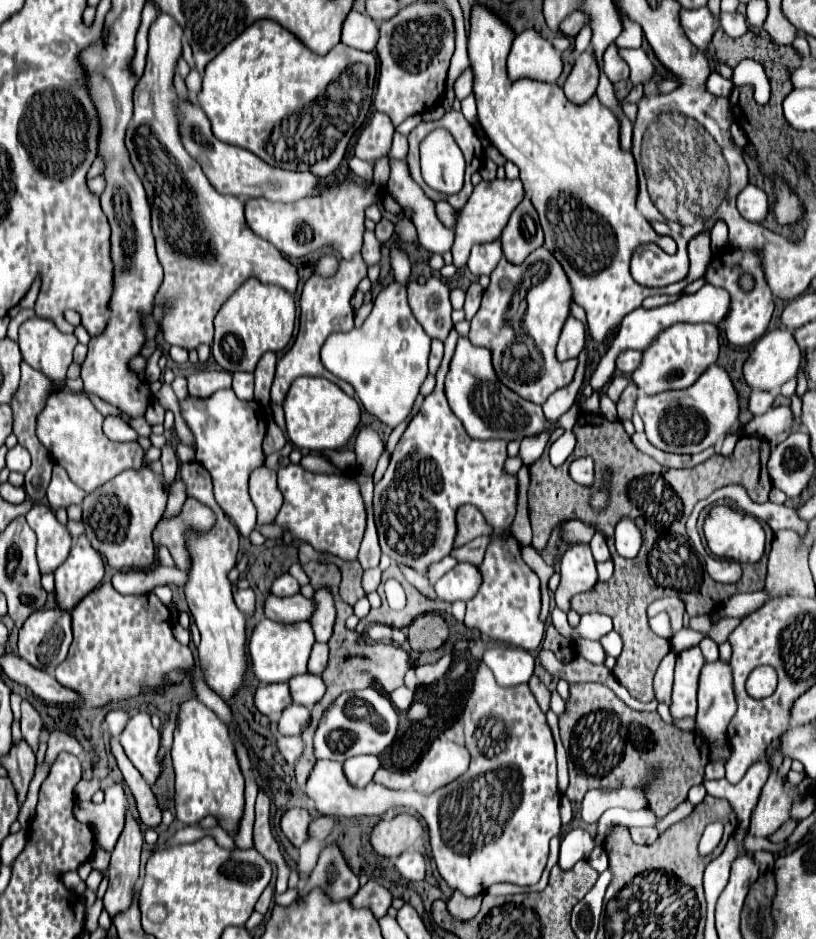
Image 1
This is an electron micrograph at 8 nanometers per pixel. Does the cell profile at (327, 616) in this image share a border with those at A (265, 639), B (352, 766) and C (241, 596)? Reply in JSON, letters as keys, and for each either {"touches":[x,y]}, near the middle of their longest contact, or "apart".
{"A":{"touches":[311,630]},"B":"apart","C":"apart"}

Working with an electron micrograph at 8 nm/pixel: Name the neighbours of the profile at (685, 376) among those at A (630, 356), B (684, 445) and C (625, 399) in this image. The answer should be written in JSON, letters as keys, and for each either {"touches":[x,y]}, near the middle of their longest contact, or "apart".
{"A":{"touches":[639,363]},"B":{"touches":[677,389]},"C":{"touches":[634,386]}}

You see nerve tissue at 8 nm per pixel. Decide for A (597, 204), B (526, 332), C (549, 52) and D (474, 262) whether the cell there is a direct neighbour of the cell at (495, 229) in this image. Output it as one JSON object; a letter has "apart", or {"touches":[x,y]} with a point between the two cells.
{"A":{"touches":[522,185]},"B":"apart","C":"apart","D":{"touches":[476,244]}}

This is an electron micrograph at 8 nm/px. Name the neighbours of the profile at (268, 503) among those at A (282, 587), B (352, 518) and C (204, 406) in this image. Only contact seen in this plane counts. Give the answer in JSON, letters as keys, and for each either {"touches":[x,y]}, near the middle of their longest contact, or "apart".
{"A":"apart","B":{"touches":[281,494]},"C":{"touches":[249,495]}}

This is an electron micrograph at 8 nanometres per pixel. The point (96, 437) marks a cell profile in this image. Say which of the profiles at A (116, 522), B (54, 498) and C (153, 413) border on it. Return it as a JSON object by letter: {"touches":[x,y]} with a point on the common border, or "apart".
{"A":{"touches":[118,473]},"B":{"touches":[70,478]},"C":"apart"}

